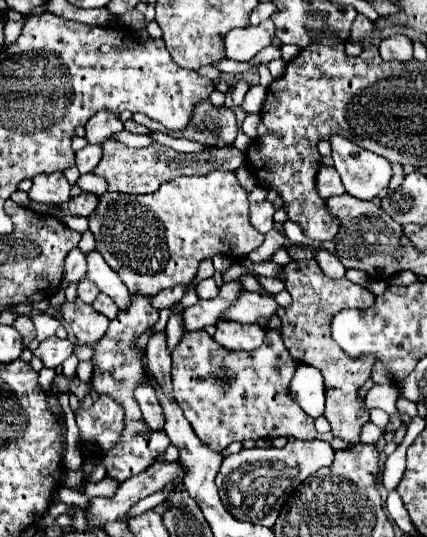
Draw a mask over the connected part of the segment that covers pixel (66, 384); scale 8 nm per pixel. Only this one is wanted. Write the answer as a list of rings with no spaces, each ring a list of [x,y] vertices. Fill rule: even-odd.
[[[60,373],[60,375],[56,377],[54,389],[56,389],[56,391],[72,391],[72,393],[76,393],[80,399],[90,391],[90,387],[88,387],[84,381],[80,381],[78,377],[66,377],[64,373]]]

